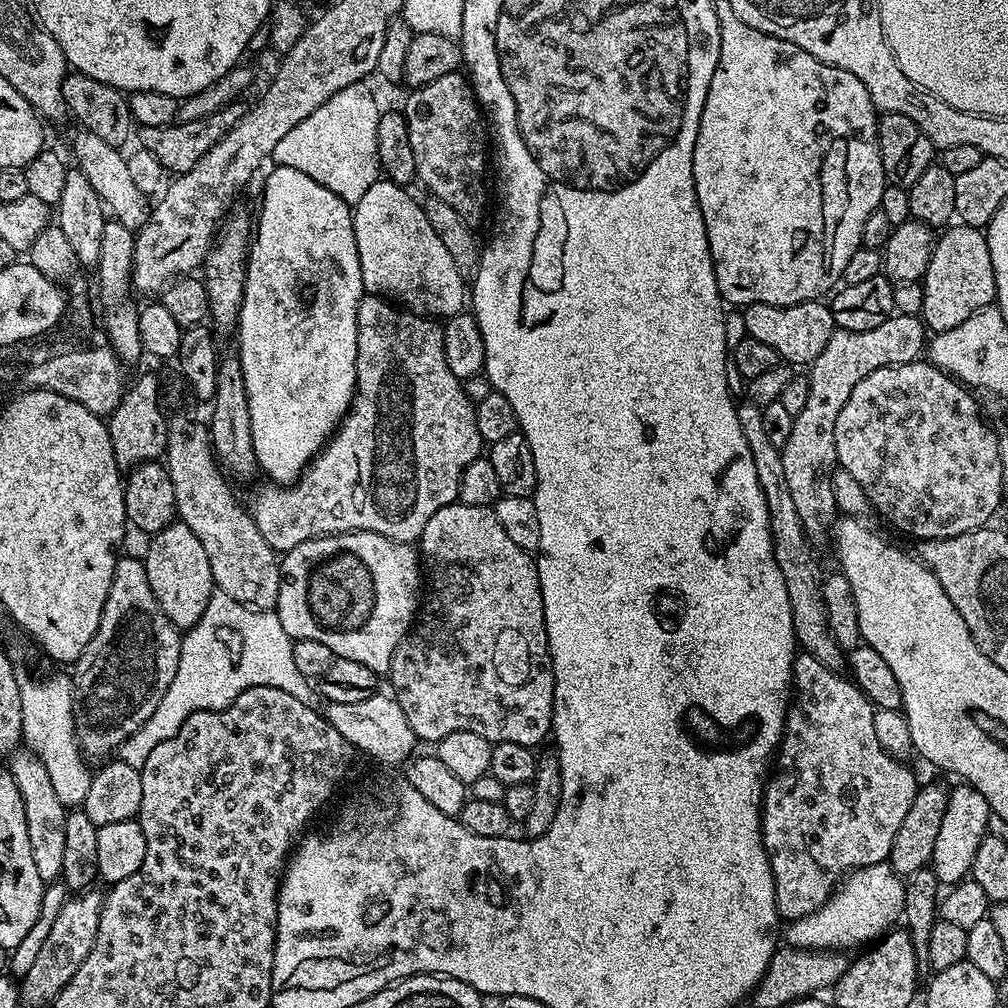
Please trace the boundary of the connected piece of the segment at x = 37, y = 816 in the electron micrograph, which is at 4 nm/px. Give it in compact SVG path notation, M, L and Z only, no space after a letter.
M16 754L11 757L10 771L23 796L26 810L27 833L30 834L30 850L34 850L34 867L38 869L38 878L45 882L56 882L61 879L62 858L66 847L66 806L54 794L50 776L46 774L36 756Z

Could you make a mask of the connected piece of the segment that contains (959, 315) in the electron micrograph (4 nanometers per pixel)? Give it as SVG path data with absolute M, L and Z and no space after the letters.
M957 223L956 228L949 227L944 237L935 241L930 266L923 278L924 286L924 311L922 313L923 323L929 333L945 332L954 330L970 318L970 314L981 312L989 307L996 298L996 283L994 282L994 266L990 262L990 250L988 249L988 237L981 229L971 228L969 224Z

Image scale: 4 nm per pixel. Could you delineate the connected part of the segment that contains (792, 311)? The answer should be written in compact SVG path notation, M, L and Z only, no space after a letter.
M807 300L790 306L750 304L743 312L743 331L758 338L758 342L766 342L766 346L770 346L770 350L774 350L781 361L789 360L792 364L811 365L818 354L826 350L826 342L830 342L834 331L831 307L820 300Z

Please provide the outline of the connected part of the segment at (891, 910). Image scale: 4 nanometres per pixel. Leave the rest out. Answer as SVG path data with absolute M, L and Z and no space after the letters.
M888 862L849 871L846 879L848 881L840 889L837 887L820 908L787 925L789 945L798 948L815 945L825 950L856 948L881 939L895 925L892 923L901 919L905 881Z

